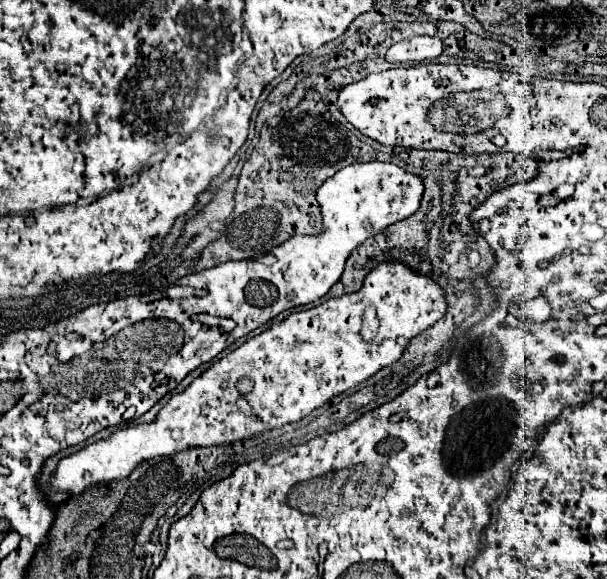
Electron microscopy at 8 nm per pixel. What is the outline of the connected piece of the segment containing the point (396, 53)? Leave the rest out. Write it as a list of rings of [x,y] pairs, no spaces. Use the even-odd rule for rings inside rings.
[[[412,37],[392,45],[386,53],[388,63],[420,63],[424,59],[436,59],[444,53],[444,43],[440,37]]]

